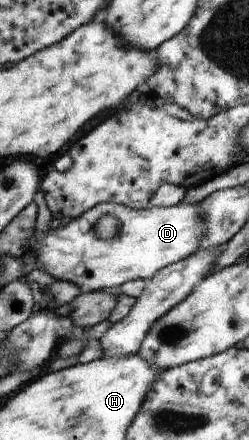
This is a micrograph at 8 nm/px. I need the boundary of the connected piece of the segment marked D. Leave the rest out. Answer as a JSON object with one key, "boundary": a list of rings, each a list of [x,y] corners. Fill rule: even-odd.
{"boundary":[[[102,202],[80,217],[71,220],[66,226],[60,225],[55,230],[50,228],[40,237],[32,234],[26,241],[27,250],[22,257],[28,258],[32,267],[46,271],[50,277],[77,285],[81,293],[105,291],[107,294],[116,295],[122,283],[134,281],[134,279],[152,279],[163,267],[171,266],[187,258],[190,253],[198,251],[199,243],[203,241],[206,230],[202,212],[199,211],[199,203],[186,205],[180,202],[170,207],[152,206],[151,209],[137,210],[122,204]],[[102,215],[112,216],[119,223],[117,234],[112,239],[97,237],[96,224]]]}

